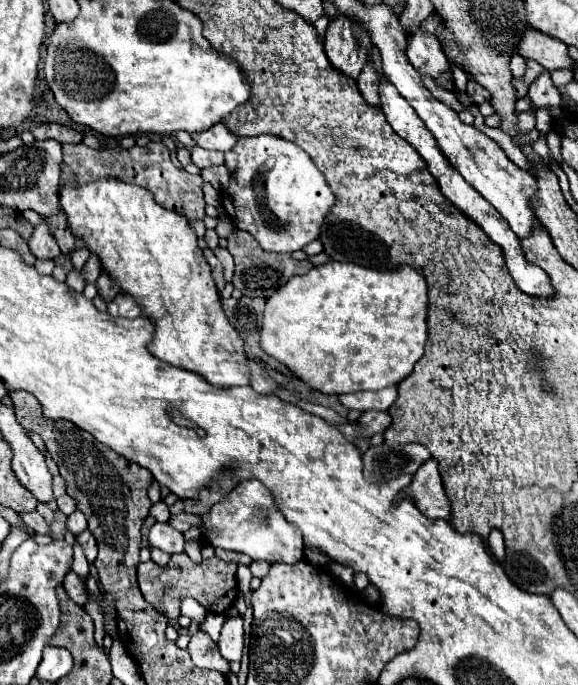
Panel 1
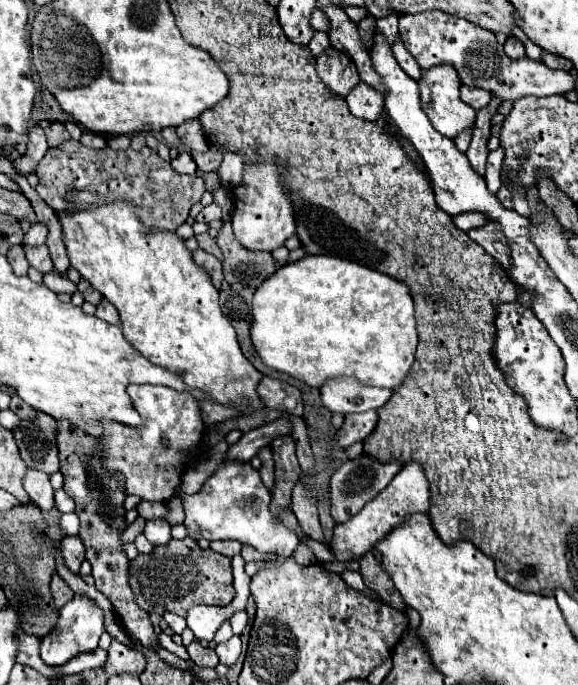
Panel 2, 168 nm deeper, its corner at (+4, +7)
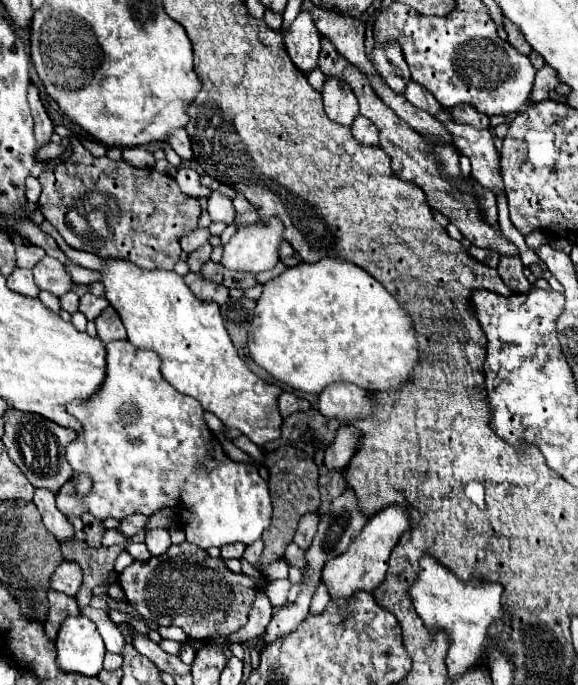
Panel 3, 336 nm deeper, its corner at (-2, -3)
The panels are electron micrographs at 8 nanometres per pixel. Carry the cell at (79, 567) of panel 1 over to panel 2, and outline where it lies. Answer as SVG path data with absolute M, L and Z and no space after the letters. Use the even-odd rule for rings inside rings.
M74 596L62 610L56 628L42 638L40 656L48 666L62 666L80 652L92 652L104 632L104 610L86 596Z

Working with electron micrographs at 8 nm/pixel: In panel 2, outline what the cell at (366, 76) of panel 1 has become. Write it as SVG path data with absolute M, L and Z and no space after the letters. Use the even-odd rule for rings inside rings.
M362 80L346 96L346 102L354 116L358 116L362 120L372 120L372 122L376 122L380 118L382 108L384 108L382 106L384 96L378 90L372 90L372 86L368 86Z

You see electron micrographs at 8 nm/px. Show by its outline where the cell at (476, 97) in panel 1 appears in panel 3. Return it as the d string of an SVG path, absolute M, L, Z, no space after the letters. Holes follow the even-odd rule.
M458 104L458 106L450 108L450 118L452 118L454 122L470 124L470 126L474 126L474 128L490 128L488 116L476 112L476 110L470 108L468 104Z

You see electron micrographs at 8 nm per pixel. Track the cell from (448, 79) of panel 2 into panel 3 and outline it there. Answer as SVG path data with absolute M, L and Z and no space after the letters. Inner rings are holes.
M442 108L436 118L450 130L454 138L454 146L470 158L472 162L472 178L492 190L494 194L504 192L504 182L500 174L500 154L492 142L490 130L476 130L472 126L456 124L450 120L448 110Z

